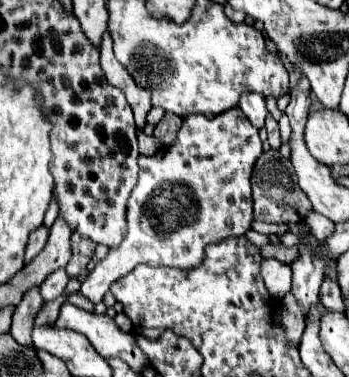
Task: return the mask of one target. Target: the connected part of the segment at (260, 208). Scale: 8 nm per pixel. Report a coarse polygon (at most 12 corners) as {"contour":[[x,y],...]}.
{"contour":[[263,152],[253,166],[253,218],[303,220],[309,198],[291,160]]}

